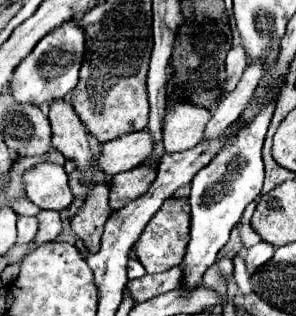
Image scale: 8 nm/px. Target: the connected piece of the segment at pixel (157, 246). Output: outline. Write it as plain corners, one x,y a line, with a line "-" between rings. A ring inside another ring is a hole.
169,198
159,212
149,220
147,228
143,230
143,236
135,242
133,250
139,258
139,262
145,266
149,274
169,270
173,266
179,266
183,262
183,252
187,250
187,240
189,240
189,226
191,226
191,210
187,200
175,200

